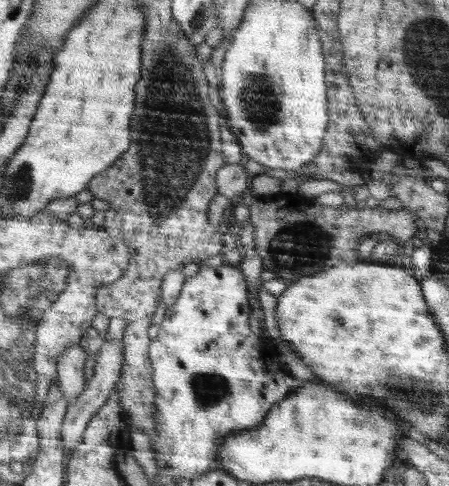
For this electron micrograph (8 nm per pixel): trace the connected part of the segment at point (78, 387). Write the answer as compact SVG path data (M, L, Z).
M80 343L72 345L62 357L60 357L60 383L62 391L68 395L68 401L74 403L86 389L88 389L88 379L84 379L84 365L92 353L86 353Z

